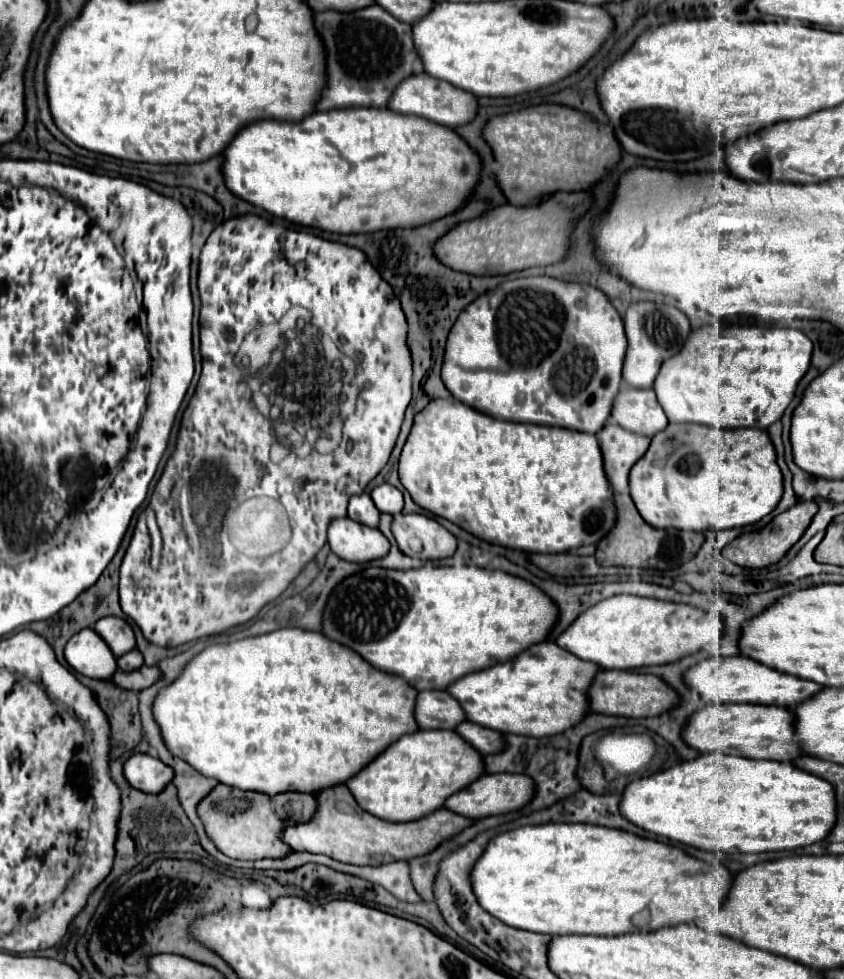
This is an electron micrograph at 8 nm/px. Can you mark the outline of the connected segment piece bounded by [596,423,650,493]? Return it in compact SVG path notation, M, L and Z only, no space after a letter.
M608 423L606 427L602 427L602 431L598 431L596 437L602 447L604 469L610 479L612 491L614 493L626 491L630 467L646 453L650 437L626 431L616 423Z

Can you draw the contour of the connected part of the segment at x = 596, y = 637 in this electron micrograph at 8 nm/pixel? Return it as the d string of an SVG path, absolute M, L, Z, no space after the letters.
M614 595L580 613L574 623L556 637L556 645L602 669L636 669L678 661L680 657L698 651L702 645L718 641L722 631L724 625L720 615L702 613L690 605L670 601Z

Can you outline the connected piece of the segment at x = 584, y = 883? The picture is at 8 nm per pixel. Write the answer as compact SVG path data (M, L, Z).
M546 823L546 825L526 825L526 827L516 827L506 833L498 833L494 839L488 841L484 853L476 859L474 867L470 869L470 887L474 891L476 901L484 911L488 911L492 917L500 919L502 923L516 927L516 929L526 929L526 931L536 931L536 933L546 933L546 935L622 935L622 933L632 933L632 931L654 931L664 925L678 925L678 923L690 923L694 921L696 915L702 915L714 907L718 907L730 889L730 873L726 867L718 865L706 865L678 847L652 841L652 839L642 839L638 835L620 831L620 829L606 829L600 825L582 825L582 823Z

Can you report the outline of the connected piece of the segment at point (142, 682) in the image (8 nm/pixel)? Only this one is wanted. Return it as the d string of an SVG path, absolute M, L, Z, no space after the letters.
M142 665L138 671L130 671L130 673L124 673L124 671L116 671L110 681L122 689L130 689L130 691L140 691L144 687L150 687L154 681L158 681L160 677L160 671L156 667L146 667Z

